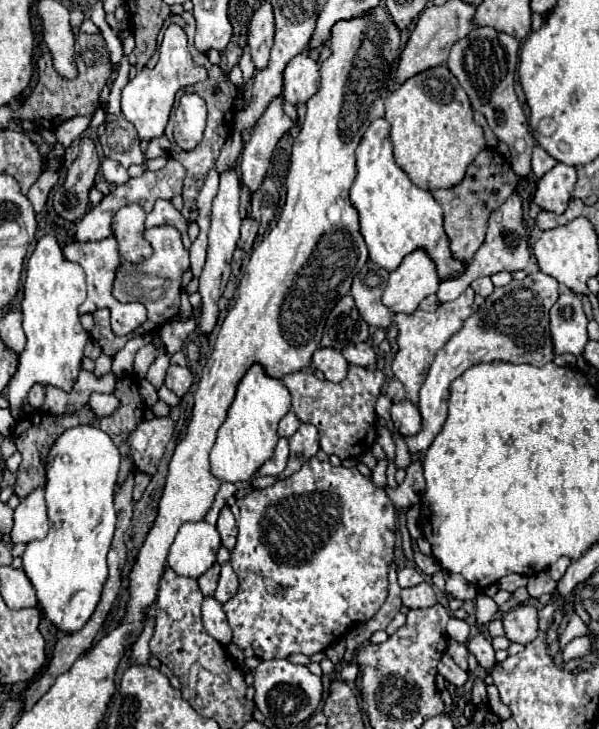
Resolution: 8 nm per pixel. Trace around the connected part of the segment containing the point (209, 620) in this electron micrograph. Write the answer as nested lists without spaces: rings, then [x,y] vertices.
[[[215,597],[203,599],[203,627],[221,645],[227,645],[231,641],[231,629],[229,629],[223,605]]]

